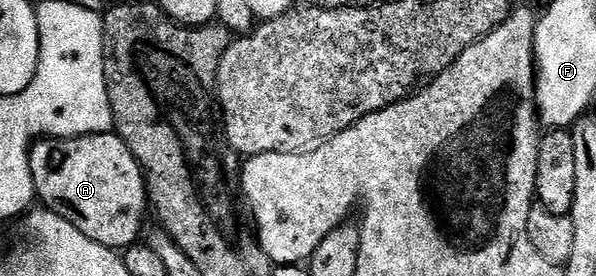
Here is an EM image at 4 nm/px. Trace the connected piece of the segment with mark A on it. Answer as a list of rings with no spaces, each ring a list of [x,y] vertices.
[[[114,131],[36,140],[31,145],[31,173],[38,203],[73,222],[85,238],[116,250],[140,239],[143,215],[149,212],[149,184],[137,158]]]

